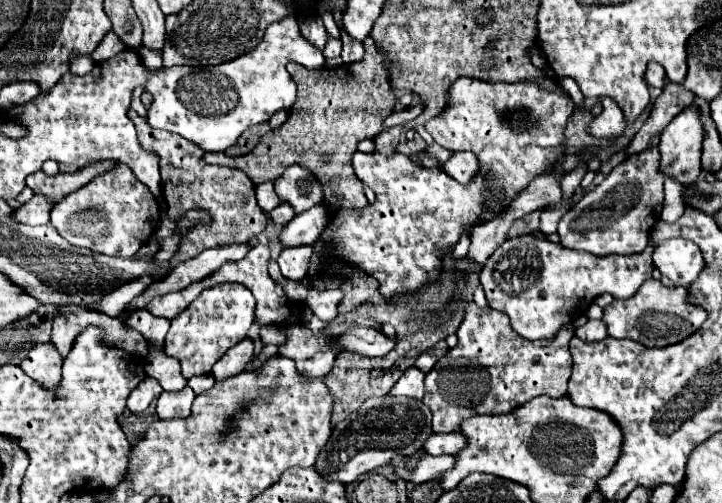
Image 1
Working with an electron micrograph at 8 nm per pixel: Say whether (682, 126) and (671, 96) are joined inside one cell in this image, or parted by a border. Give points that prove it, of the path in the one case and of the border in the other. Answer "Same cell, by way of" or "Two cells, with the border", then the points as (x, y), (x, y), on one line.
Two cells, with the border (658, 145), (666, 126), (669, 126), (670, 122), (673, 122), (673, 119), (682, 113), (682, 110), (690, 109), (690, 106), (698, 102)

